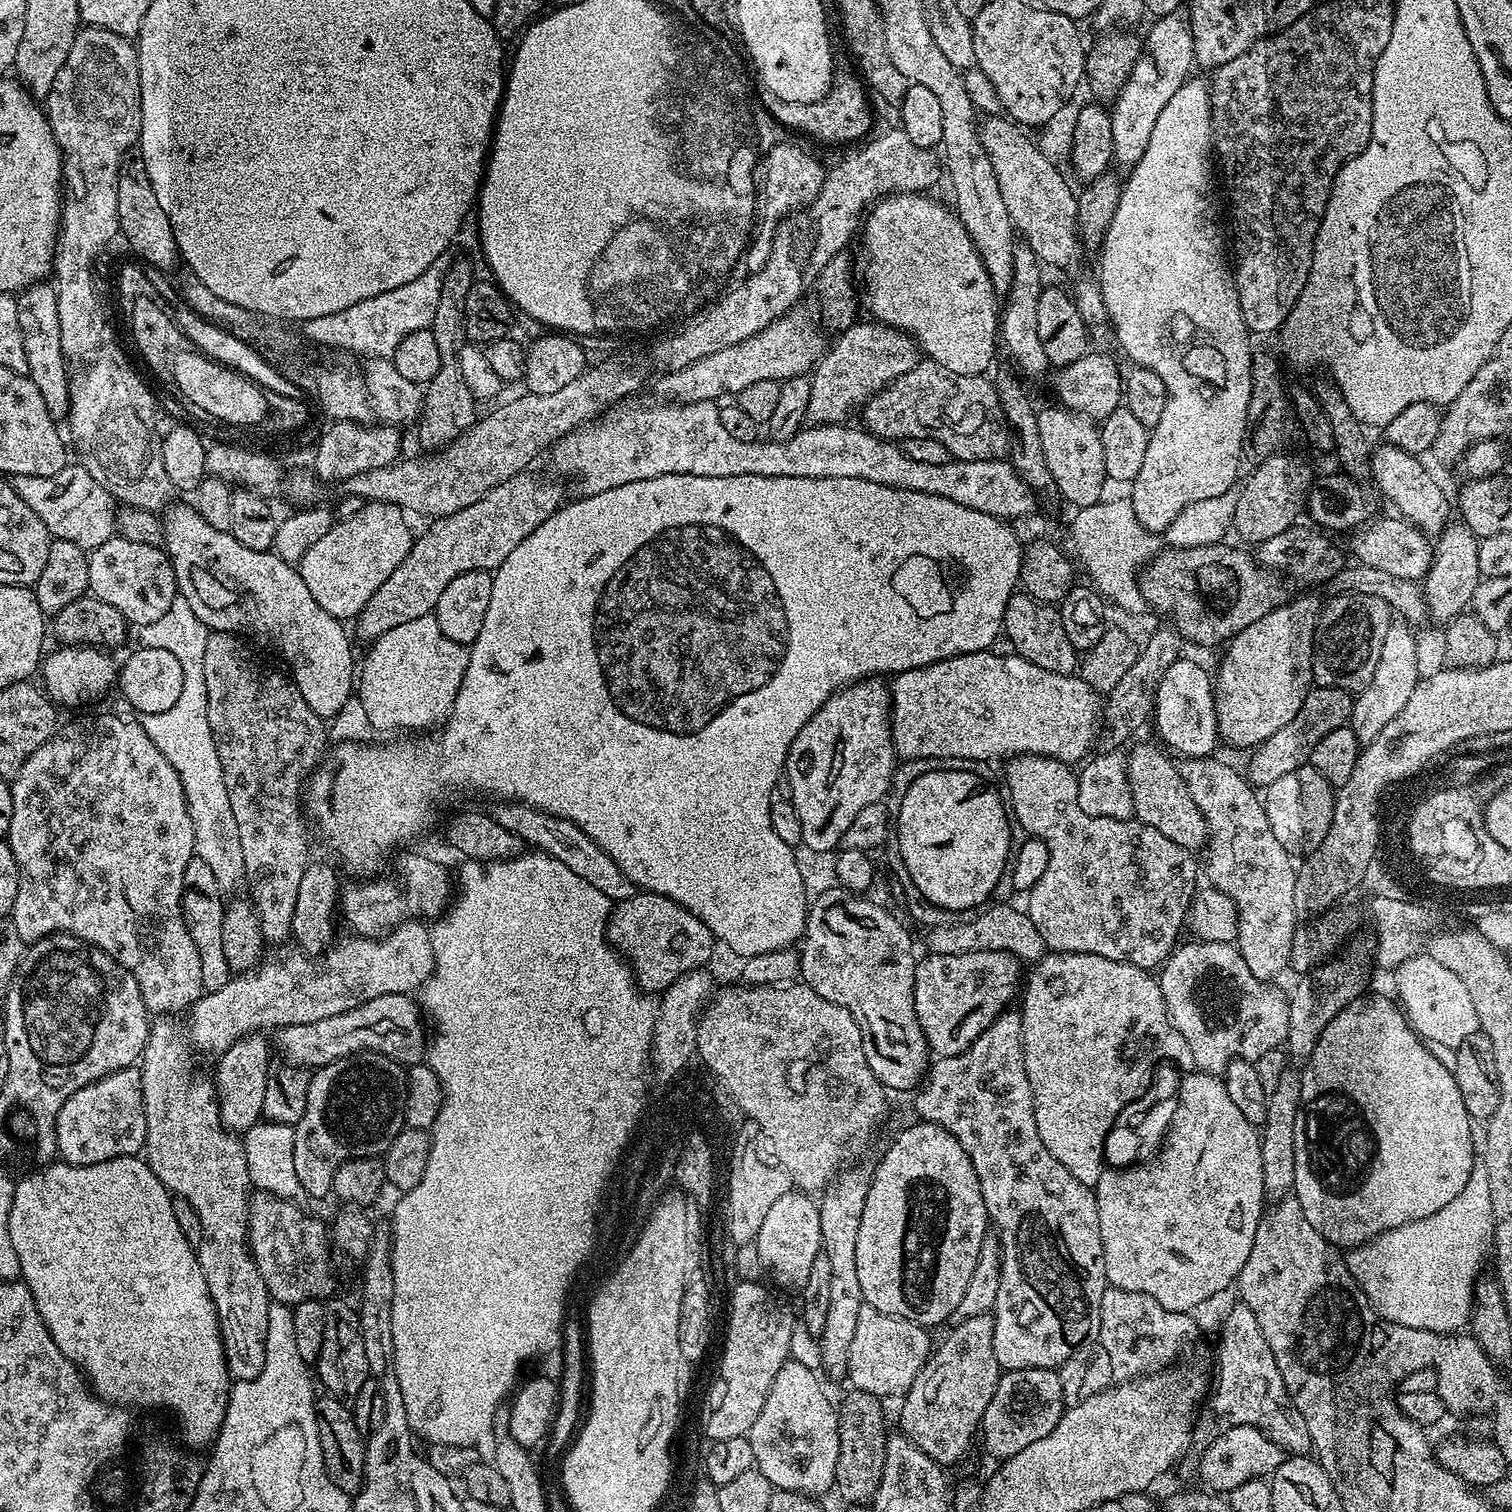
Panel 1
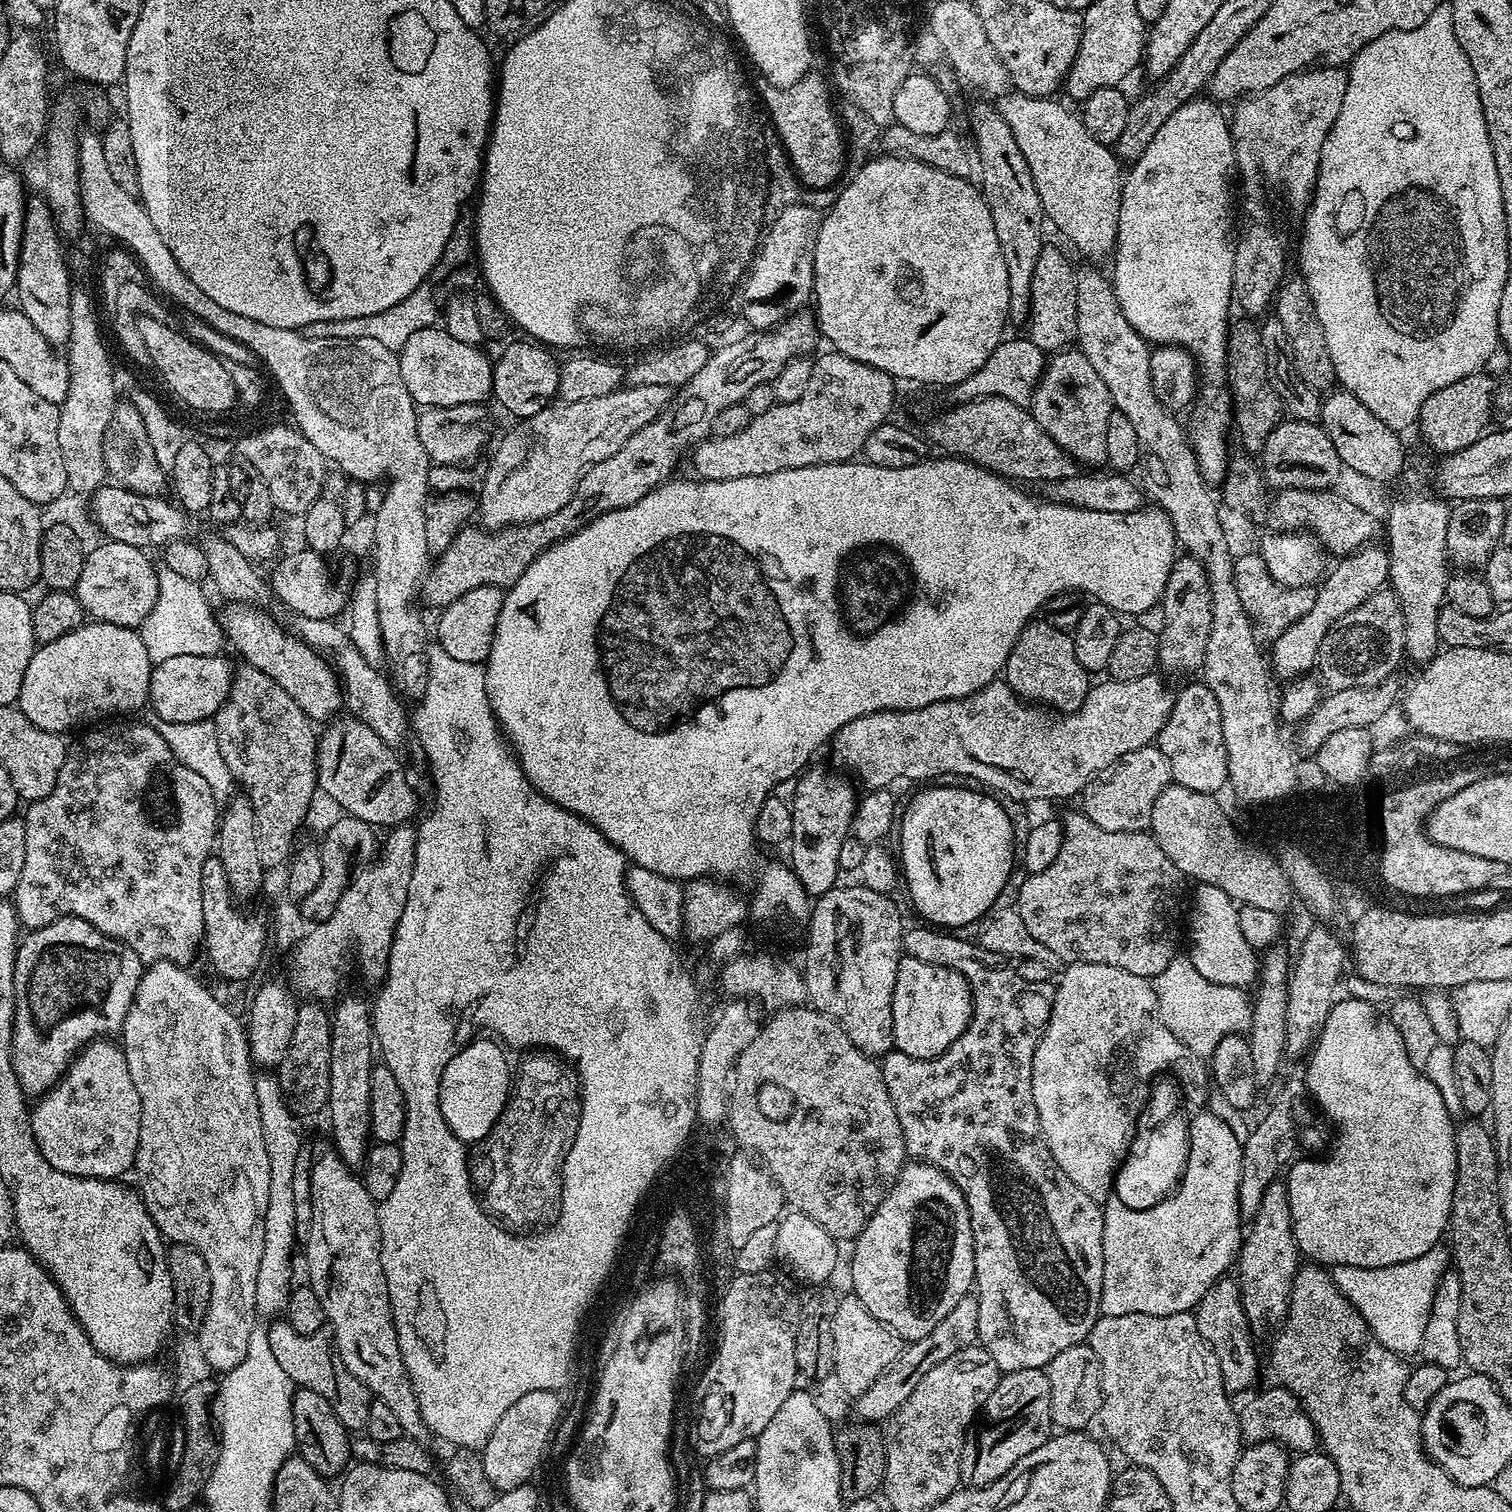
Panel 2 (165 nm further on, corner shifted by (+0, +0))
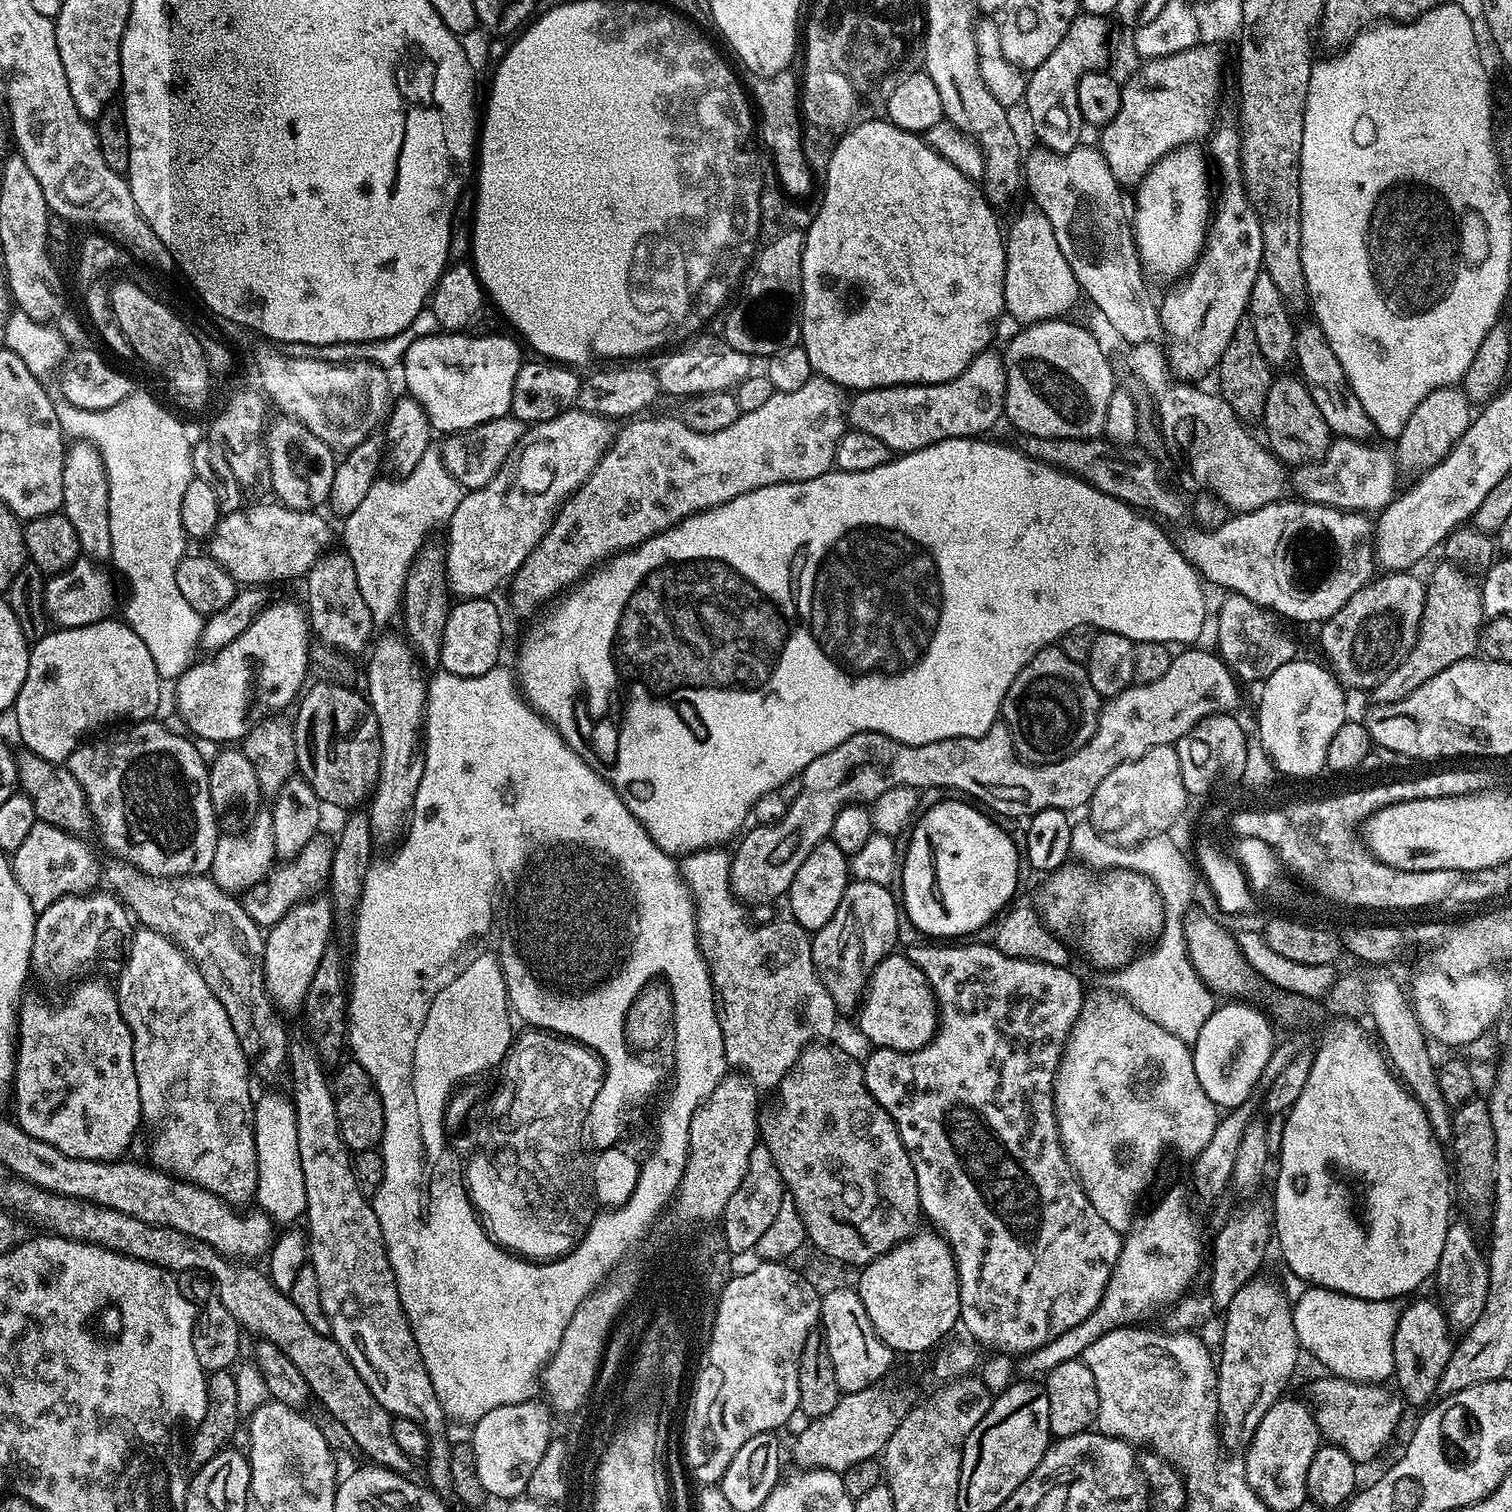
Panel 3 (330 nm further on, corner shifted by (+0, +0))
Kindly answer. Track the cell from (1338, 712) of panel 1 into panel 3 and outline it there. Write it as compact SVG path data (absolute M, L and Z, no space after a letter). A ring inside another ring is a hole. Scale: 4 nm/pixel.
M1440 562L1433 570L1432 577L1427 577L1426 580L1424 609L1414 646L1406 654L1404 661L1394 670L1390 670L1390 674L1386 674L1386 678L1382 678L1382 682L1371 689L1371 703L1398 702L1414 694L1414 690L1430 682L1430 678L1442 674L1446 666L1454 666L1454 662L1475 657L1480 642L1480 630L1485 620L1480 584L1456 565Z

